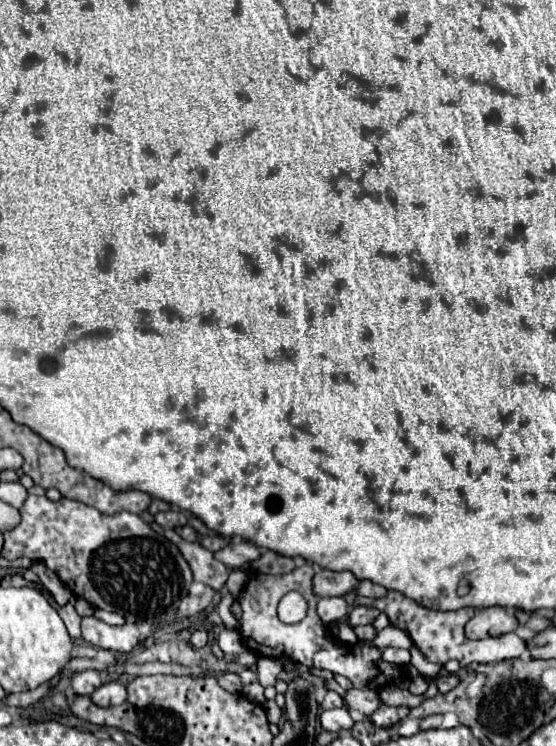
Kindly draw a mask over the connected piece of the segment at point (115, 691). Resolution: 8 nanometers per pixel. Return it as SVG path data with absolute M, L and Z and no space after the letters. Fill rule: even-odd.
M109 681L103 683L93 695L91 695L93 703L97 703L99 707L115 707L121 705L127 699L127 689L123 683L119 681Z

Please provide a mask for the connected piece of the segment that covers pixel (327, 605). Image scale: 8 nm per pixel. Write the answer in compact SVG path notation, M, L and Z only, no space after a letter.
M325 597L325 599L319 599L319 603L317 603L317 615L325 623L337 623L347 613L349 613L349 609L347 609L347 603L343 597Z

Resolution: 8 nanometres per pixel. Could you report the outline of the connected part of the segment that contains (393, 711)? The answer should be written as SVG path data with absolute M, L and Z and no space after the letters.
M381 703L377 707L375 713L371 713L367 719L375 725L375 727L381 727L381 729L389 729L393 727L395 723L399 723L401 719L405 719L409 715L409 707L389 707L385 703Z

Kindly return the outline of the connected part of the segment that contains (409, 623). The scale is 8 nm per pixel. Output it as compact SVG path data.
M389 591L385 597L385 613L389 615L391 625L403 629L411 637L411 641L421 649L421 653L429 661L439 663L439 665L443 665L449 659L457 659L461 663L461 667L467 667L469 663L493 663L493 661L519 657L527 649L527 643L521 637L517 637L515 633L509 633L509 635L503 635L497 639L481 639L481 641L467 639L463 633L463 627L473 617L473 613L475 613L473 607L443 613L443 611L427 609L427 607L415 603L413 599L405 597L399 591Z

